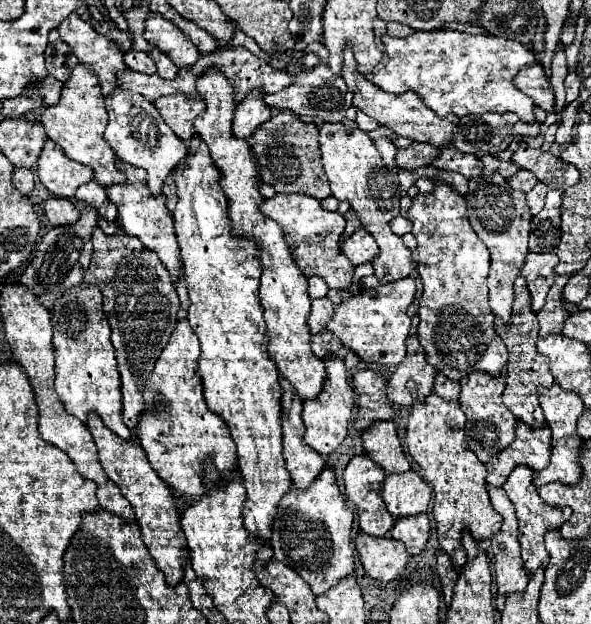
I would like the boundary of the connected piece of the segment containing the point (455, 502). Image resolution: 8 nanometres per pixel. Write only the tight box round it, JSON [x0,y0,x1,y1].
[406,394,502,570]

